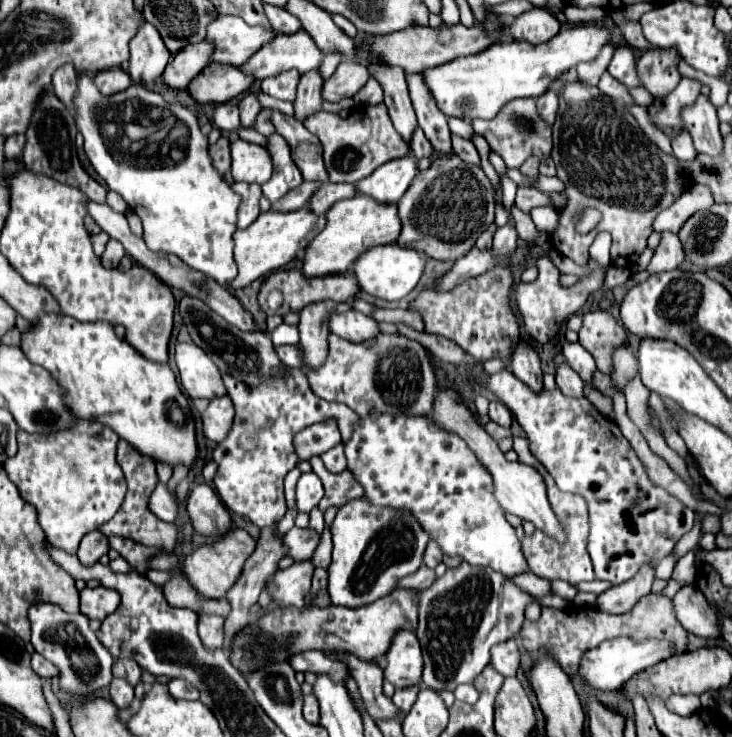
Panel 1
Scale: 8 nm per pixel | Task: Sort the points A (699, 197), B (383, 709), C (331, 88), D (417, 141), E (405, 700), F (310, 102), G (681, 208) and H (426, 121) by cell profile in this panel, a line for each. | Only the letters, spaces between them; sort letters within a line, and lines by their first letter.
A G
B
C
D
E
F
H

